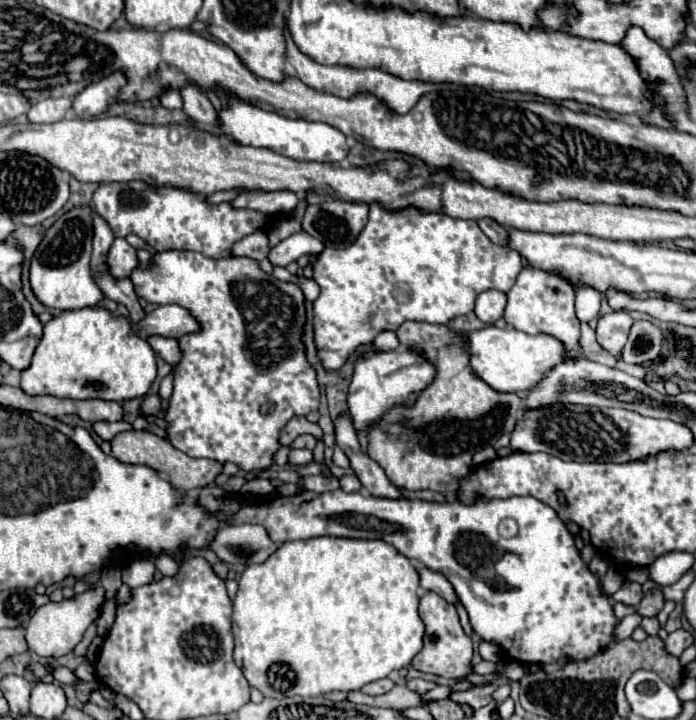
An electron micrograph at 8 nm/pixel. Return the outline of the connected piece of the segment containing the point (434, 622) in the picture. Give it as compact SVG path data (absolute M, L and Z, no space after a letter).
M426 592L420 598L420 616L426 624L426 634L424 634L424 648L414 656L412 660L412 668L426 672L426 674L436 674L442 678L466 678L472 672L470 660L472 660L472 640L464 634L460 622L458 622L458 614L454 604L448 604L446 600L442 600L438 594L434 592Z

